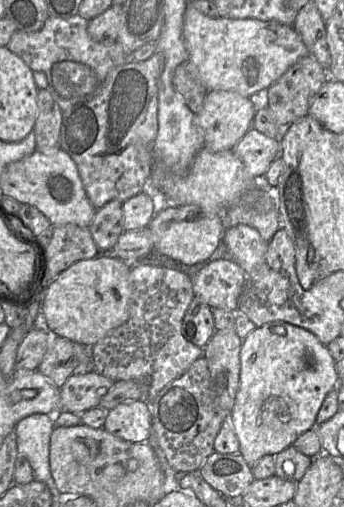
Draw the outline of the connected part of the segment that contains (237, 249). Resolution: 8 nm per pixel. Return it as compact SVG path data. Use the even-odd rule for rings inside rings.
M246 224L226 229L222 238L226 254L242 268L245 274L265 262L268 243L255 228Z

